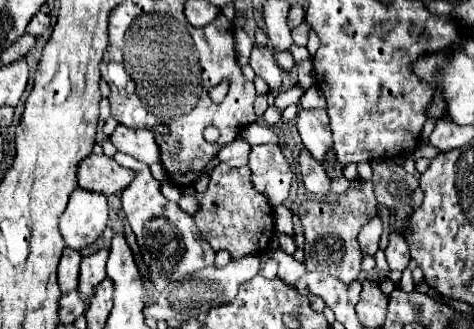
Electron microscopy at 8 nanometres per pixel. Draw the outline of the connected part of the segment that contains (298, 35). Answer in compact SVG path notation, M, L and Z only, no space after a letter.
M303 22L300 26L294 28L291 32L293 43L298 46L306 46L310 29L311 27L307 22Z

